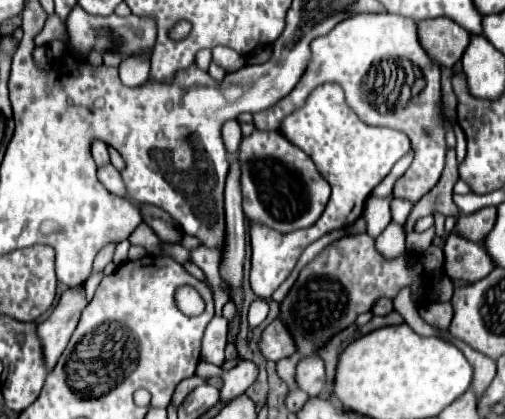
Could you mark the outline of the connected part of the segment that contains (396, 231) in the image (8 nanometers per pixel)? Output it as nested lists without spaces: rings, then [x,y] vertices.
[[[390,223],[376,239],[376,251],[388,259],[402,255],[402,227],[396,223]]]

